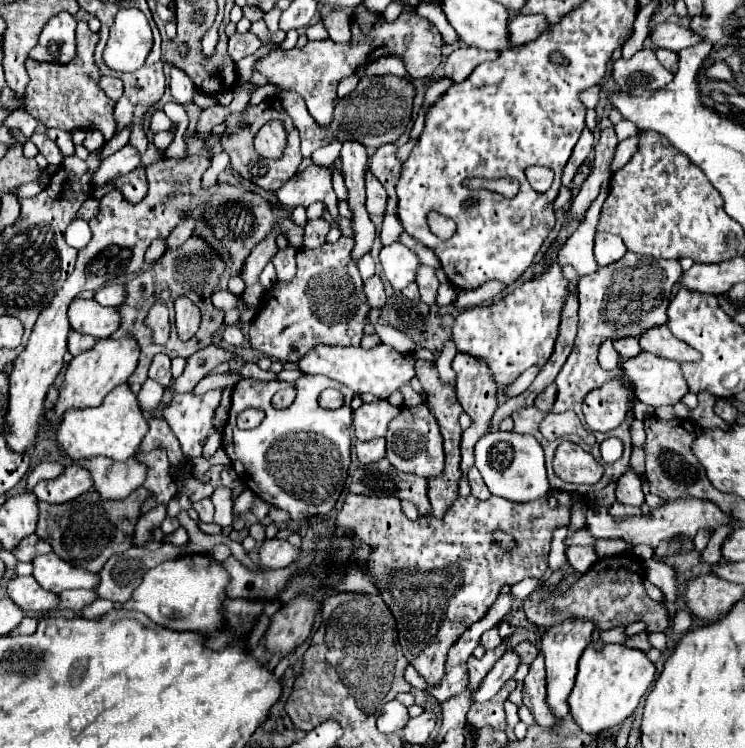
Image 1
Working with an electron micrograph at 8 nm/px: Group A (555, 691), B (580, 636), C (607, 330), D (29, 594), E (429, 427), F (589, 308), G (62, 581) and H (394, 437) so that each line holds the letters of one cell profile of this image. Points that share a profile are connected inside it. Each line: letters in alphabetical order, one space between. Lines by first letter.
A B
C F
D
E H
G

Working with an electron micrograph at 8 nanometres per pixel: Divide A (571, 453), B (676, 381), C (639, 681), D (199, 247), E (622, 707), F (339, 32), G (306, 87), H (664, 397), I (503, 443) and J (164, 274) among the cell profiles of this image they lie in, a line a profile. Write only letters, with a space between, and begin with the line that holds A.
A
B H
C E
D J
F
G
I

